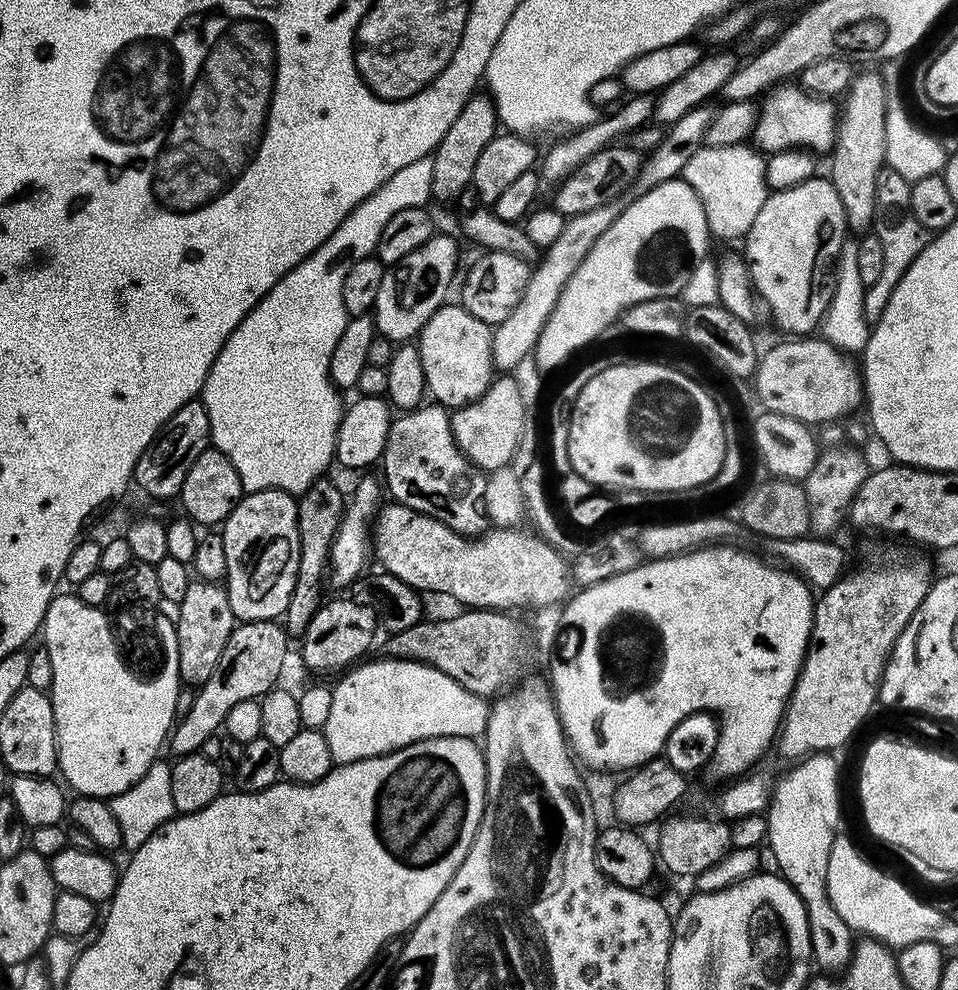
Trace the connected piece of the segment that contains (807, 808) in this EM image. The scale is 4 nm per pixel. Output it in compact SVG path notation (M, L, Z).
M813 754L793 763L789 767L792 769L777 784L775 781L770 792L770 803L766 809L767 847L772 847L772 856L776 859L777 866L780 867L777 868L779 875L784 877L784 881L800 896L804 904L807 928L812 943L812 960L815 967L817 964L820 967L817 969L824 974L831 973L833 971L831 968L838 967L839 969L847 961L850 955L850 945L854 940L852 930L846 926L846 922L842 922L838 910L834 910L826 890L826 870L830 862L832 843L836 841L838 835L837 829L835 830L836 823L840 820L840 772L836 769L836 760L832 756L835 755Z

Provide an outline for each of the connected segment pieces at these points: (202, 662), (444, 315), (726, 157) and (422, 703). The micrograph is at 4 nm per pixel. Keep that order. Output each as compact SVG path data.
M201 578L193 579L192 585L186 590L186 598L175 609L176 632L174 639L178 642L178 666L180 678L185 685L199 686L207 682L210 674L214 674L214 666L218 666L218 658L222 658L222 650L226 650L226 642L230 642L230 634L237 626L237 619L230 610L228 589L223 583Z
M445 303L444 307L432 315L430 322L422 326L418 347L427 387L431 391L433 388L441 396L437 397L446 402L449 409L456 410L461 407L460 400L472 402L483 397L493 383L493 329L474 314L470 314L463 303L452 303Z
M746 144L720 148L708 145L699 147L683 169L682 178L699 194L709 231L715 237L745 235L770 194L766 182L767 161L764 156L760 156L762 154L759 151L756 153L748 147Z
M383 659L345 671L332 688L330 714L322 731L337 765L385 756L419 740L443 736L483 737L489 709L485 697L470 694L454 678L429 664Z

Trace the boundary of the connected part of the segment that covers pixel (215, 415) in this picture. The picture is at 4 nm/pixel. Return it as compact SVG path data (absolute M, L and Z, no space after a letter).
M425 158L418 162L410 162L410 166L402 166L402 170L398 170L398 174L394 174L394 178L390 178L382 187L378 190L374 190L374 194L367 196L367 198L336 227L334 234L330 234L330 238L326 238L326 242L321 248L315 248L304 261L297 264L291 272L287 272L285 276L268 291L267 296L265 296L264 299L240 321L240 327L225 340L224 347L220 349L220 353L216 356L216 361L212 364L212 369L208 372L207 378L204 379L202 403L204 409L208 412L208 426L210 429L211 443L218 451L224 452L226 458L230 458L234 470L238 470L245 493L261 492L267 488L278 488L281 492L302 494L315 482L315 480L321 479L321 477L327 473L324 471L326 471L328 467L333 467L334 457L336 455L336 430L340 427L342 403L340 404L339 398L336 397L336 395L338 395L337 389L333 387L328 379L328 367L330 366L330 358L334 354L334 346L338 342L338 338L342 338L342 330L346 327L350 319L350 313L344 306L344 279L348 271L352 268L352 263L354 263L354 261L371 257L373 253L379 249L382 230L386 230L386 222L390 222L390 218L394 218L394 214L398 214L407 208L425 207L425 205L429 203L431 195L431 159Z

